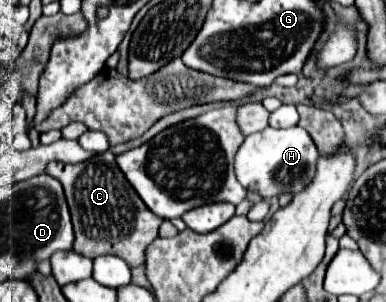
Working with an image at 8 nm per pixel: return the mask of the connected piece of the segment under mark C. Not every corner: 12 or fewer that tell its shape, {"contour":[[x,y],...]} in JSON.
{"contour":[[110,151],[50,163],[90,259],[144,263],[162,219]]}

